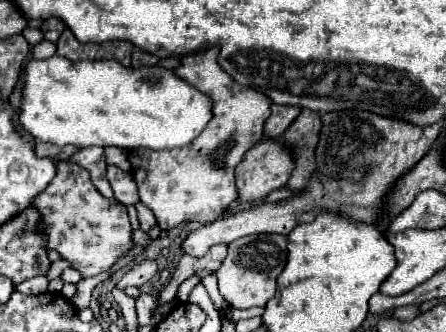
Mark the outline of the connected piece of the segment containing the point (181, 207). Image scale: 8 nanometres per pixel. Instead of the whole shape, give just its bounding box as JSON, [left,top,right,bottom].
[128,46,270,228]

